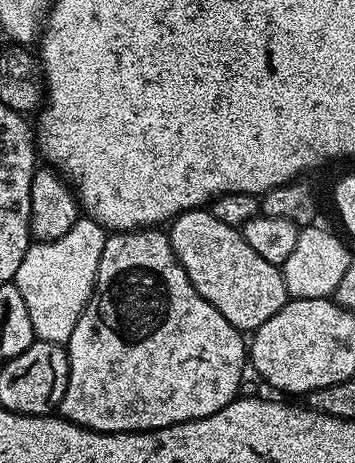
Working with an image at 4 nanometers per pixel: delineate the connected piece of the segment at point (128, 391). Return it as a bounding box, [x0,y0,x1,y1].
[58,227,246,432]

